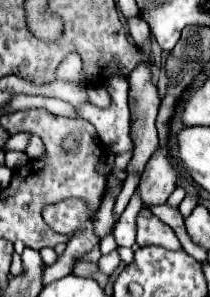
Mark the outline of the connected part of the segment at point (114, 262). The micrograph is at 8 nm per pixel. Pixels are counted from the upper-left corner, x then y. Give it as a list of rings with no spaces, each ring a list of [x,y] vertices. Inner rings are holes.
[[[113,250],[109,256],[101,256],[101,260],[99,260],[99,270],[101,270],[103,274],[111,276],[113,270],[119,266],[119,262],[121,262],[121,258],[119,258],[119,254]]]

